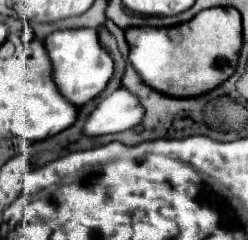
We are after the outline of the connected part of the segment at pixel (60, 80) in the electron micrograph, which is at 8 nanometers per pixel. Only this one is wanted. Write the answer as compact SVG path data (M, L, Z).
M94 29L54 31L44 39L44 45L48 49L48 57L54 67L54 81L60 93L64 93L64 97L68 97L76 107L94 99L108 85L112 77L112 59L100 47L98 33Z

